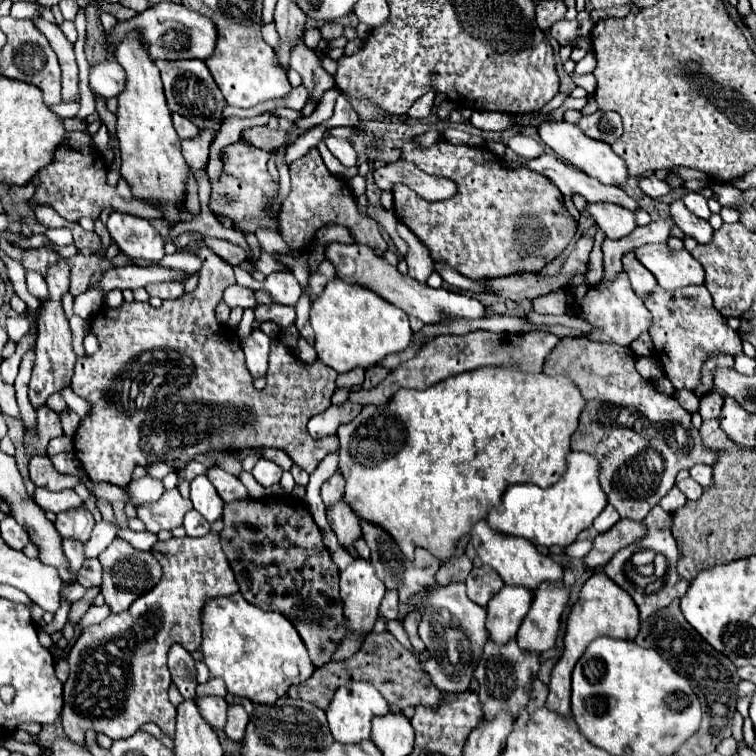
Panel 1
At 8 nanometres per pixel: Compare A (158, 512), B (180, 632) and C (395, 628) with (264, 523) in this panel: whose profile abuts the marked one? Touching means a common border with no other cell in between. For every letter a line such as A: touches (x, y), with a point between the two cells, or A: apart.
A: apart
B: touches (228, 563)
C: apart

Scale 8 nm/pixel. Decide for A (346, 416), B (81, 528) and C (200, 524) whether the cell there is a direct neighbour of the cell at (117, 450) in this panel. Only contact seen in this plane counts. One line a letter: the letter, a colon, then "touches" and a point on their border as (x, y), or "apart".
A: touches (308, 422)
B: apart
C: apart

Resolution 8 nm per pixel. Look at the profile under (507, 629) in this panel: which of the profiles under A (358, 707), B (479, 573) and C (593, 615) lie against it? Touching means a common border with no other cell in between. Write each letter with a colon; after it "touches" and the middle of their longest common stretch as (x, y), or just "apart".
A: apart
B: touches (494, 594)
C: apart

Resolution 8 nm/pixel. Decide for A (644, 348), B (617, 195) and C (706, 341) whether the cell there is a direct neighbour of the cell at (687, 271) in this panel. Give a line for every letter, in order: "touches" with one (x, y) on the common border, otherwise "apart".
A: apart
B: apart
C: touches (679, 287)

